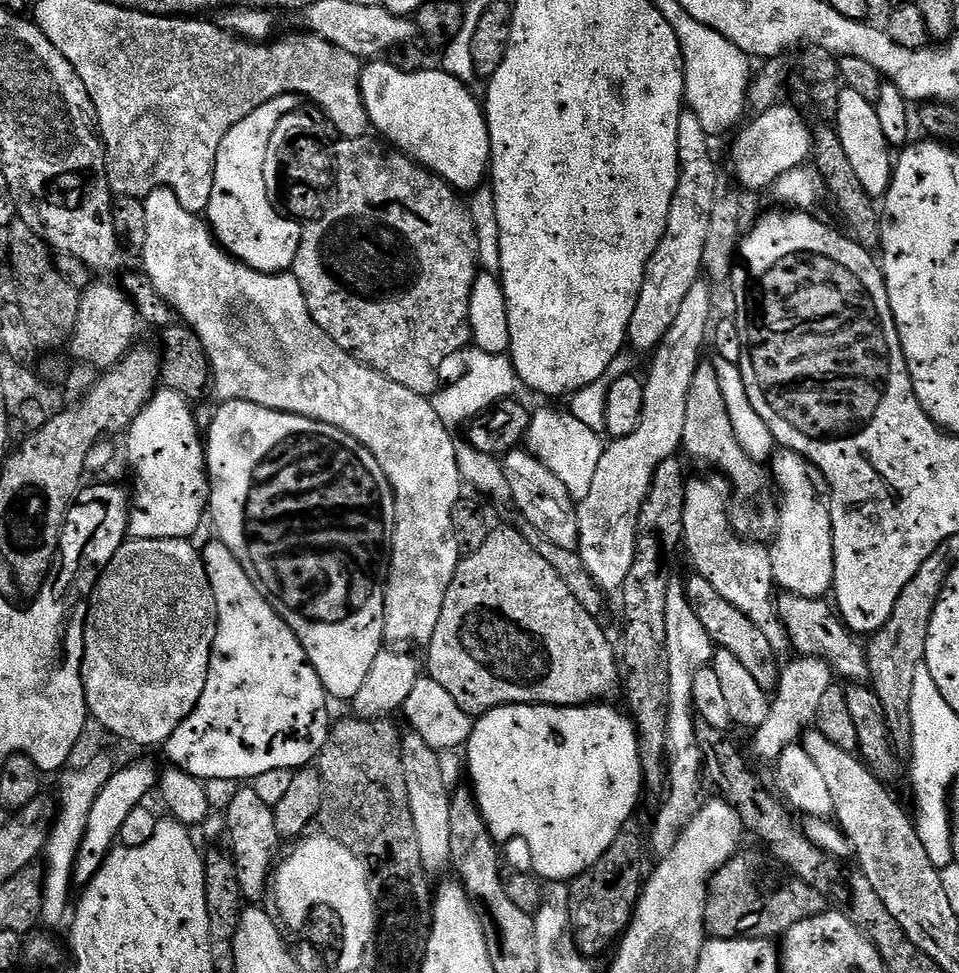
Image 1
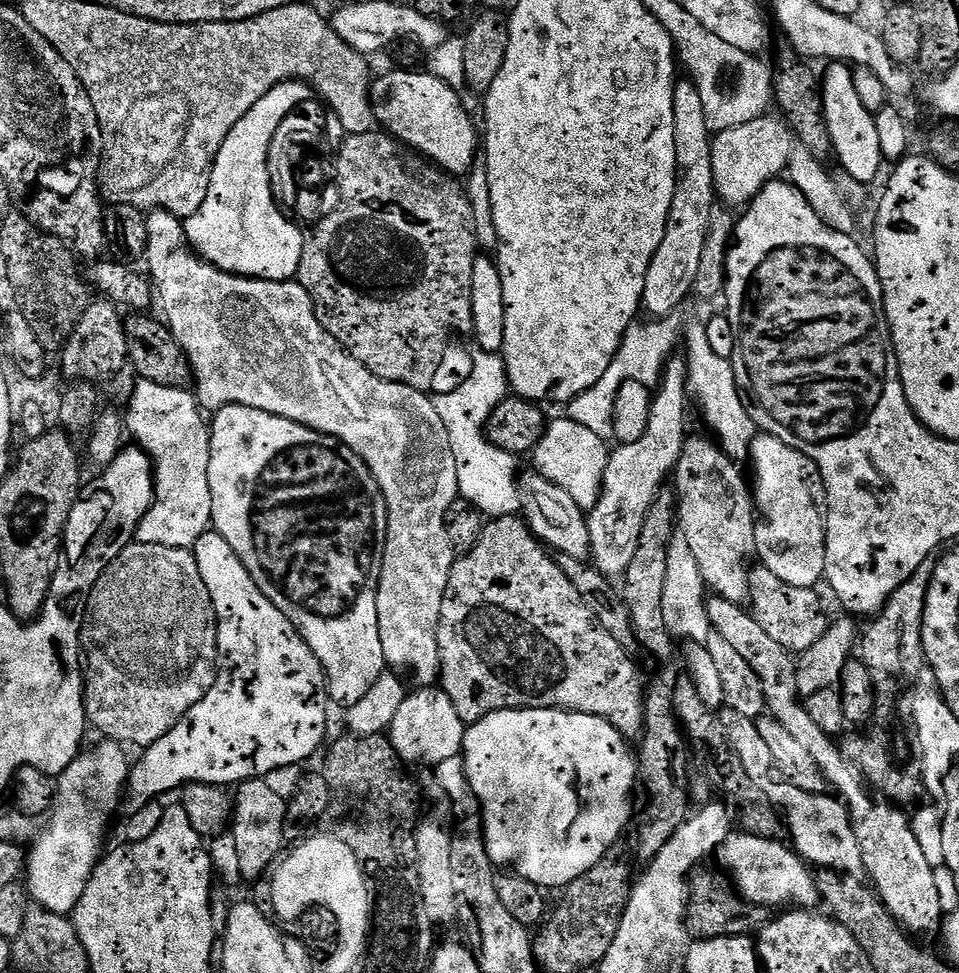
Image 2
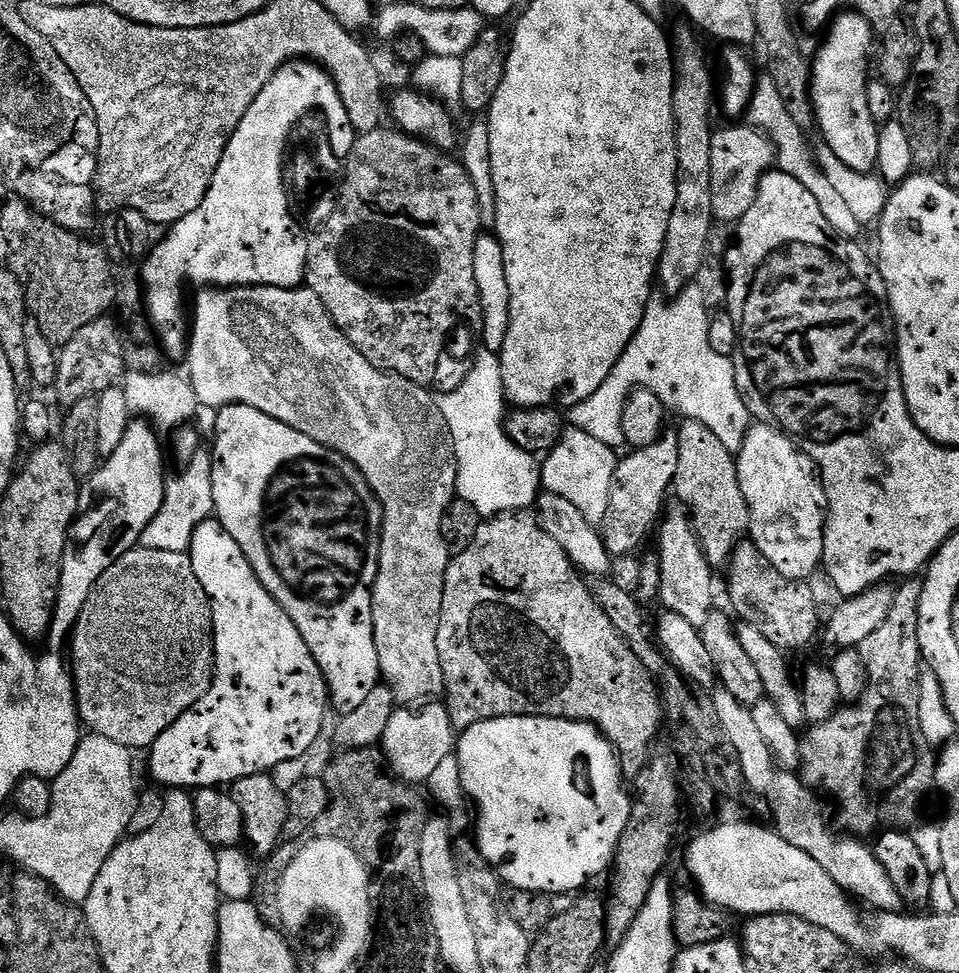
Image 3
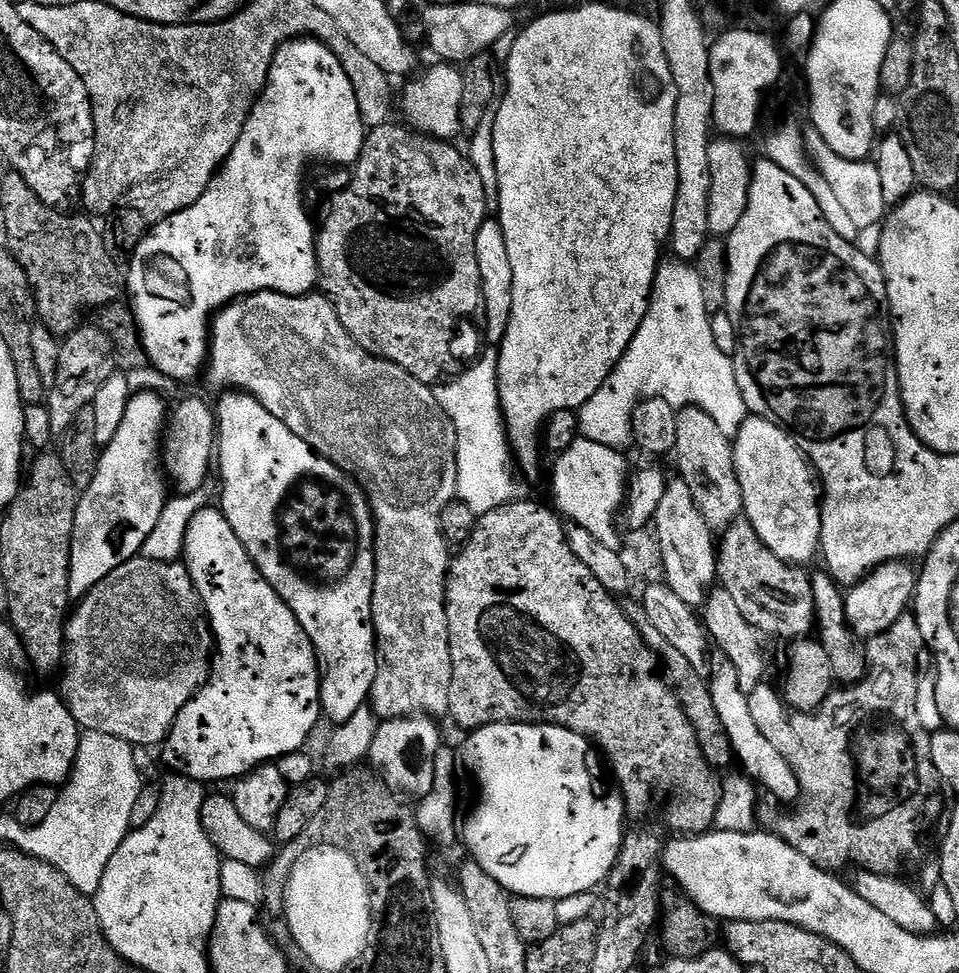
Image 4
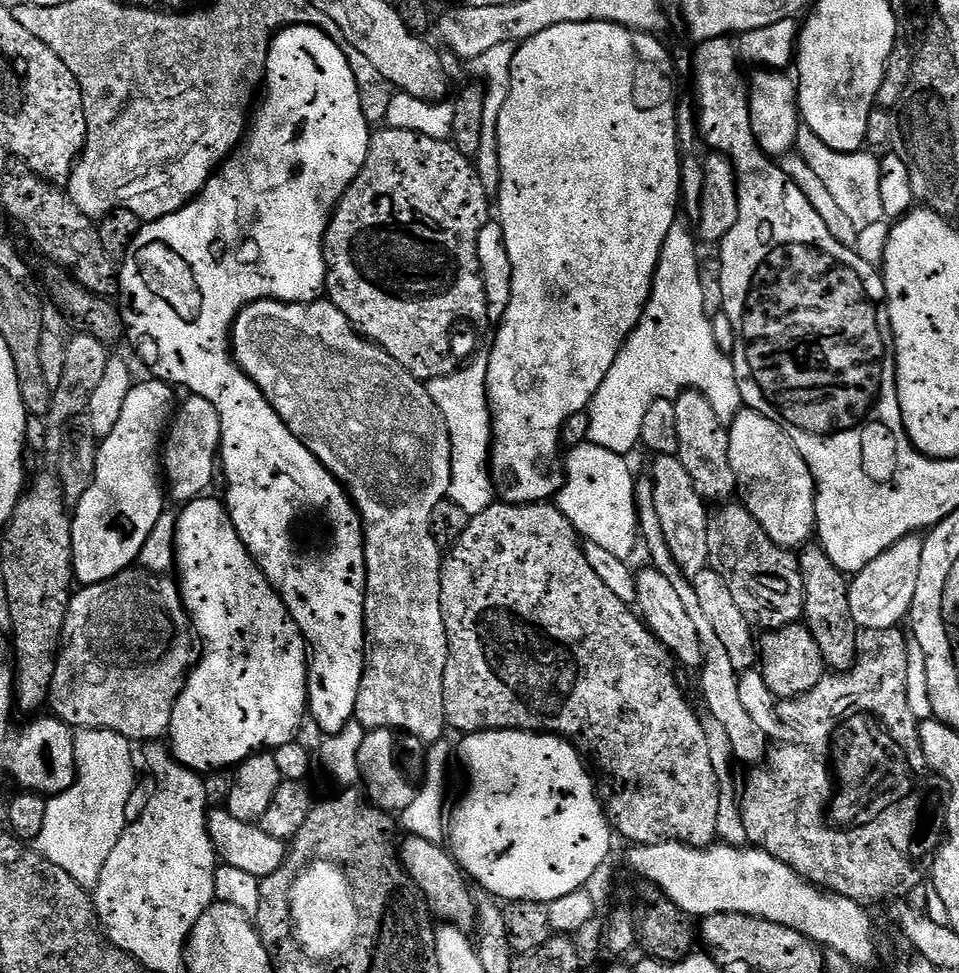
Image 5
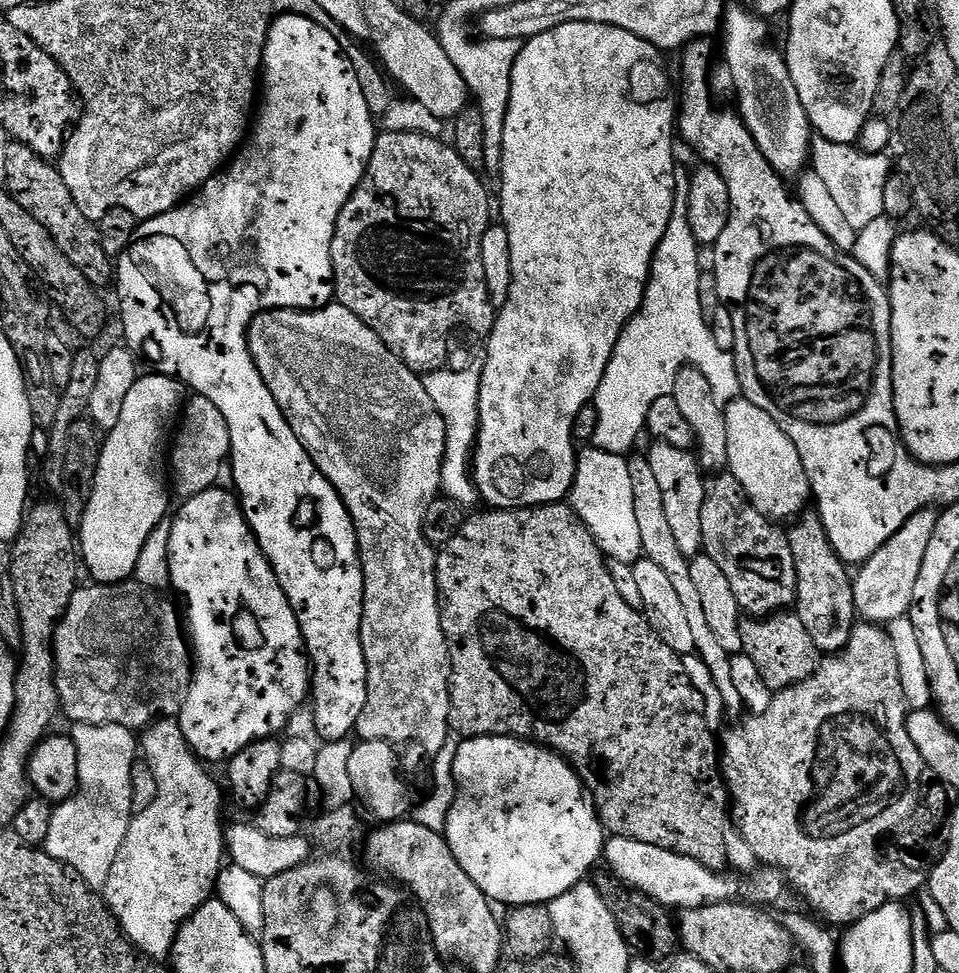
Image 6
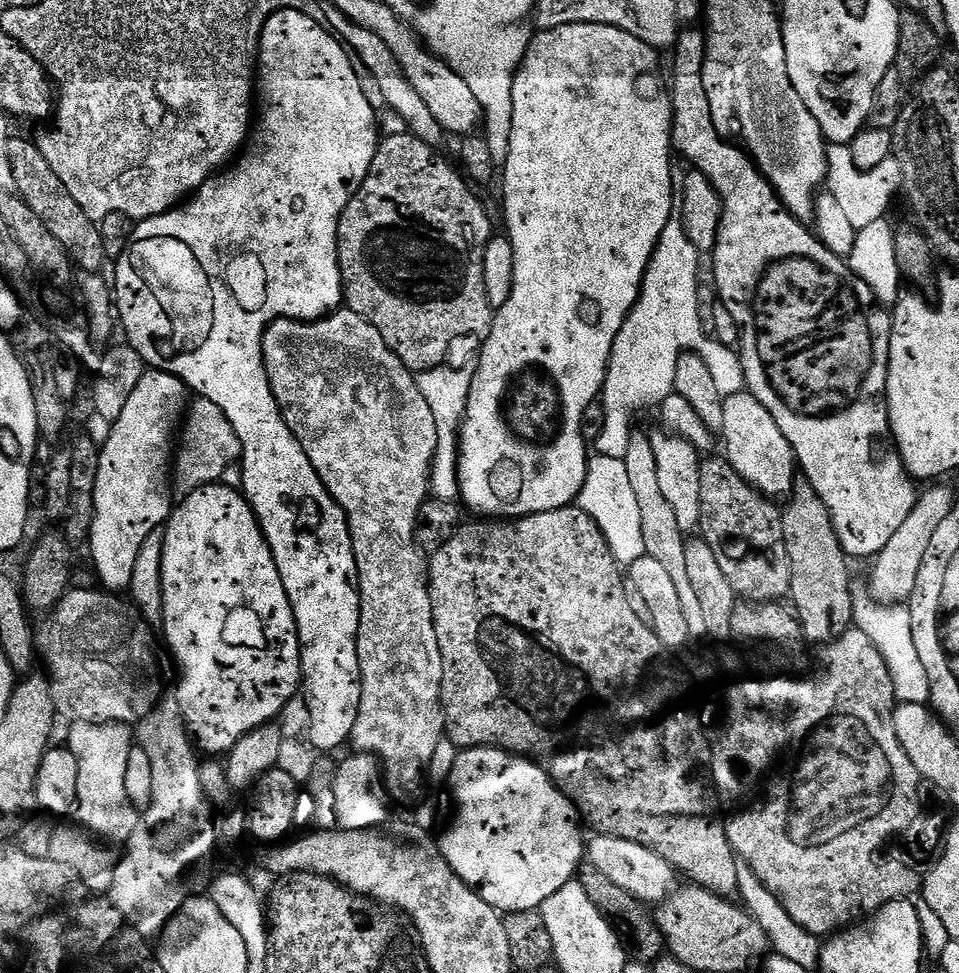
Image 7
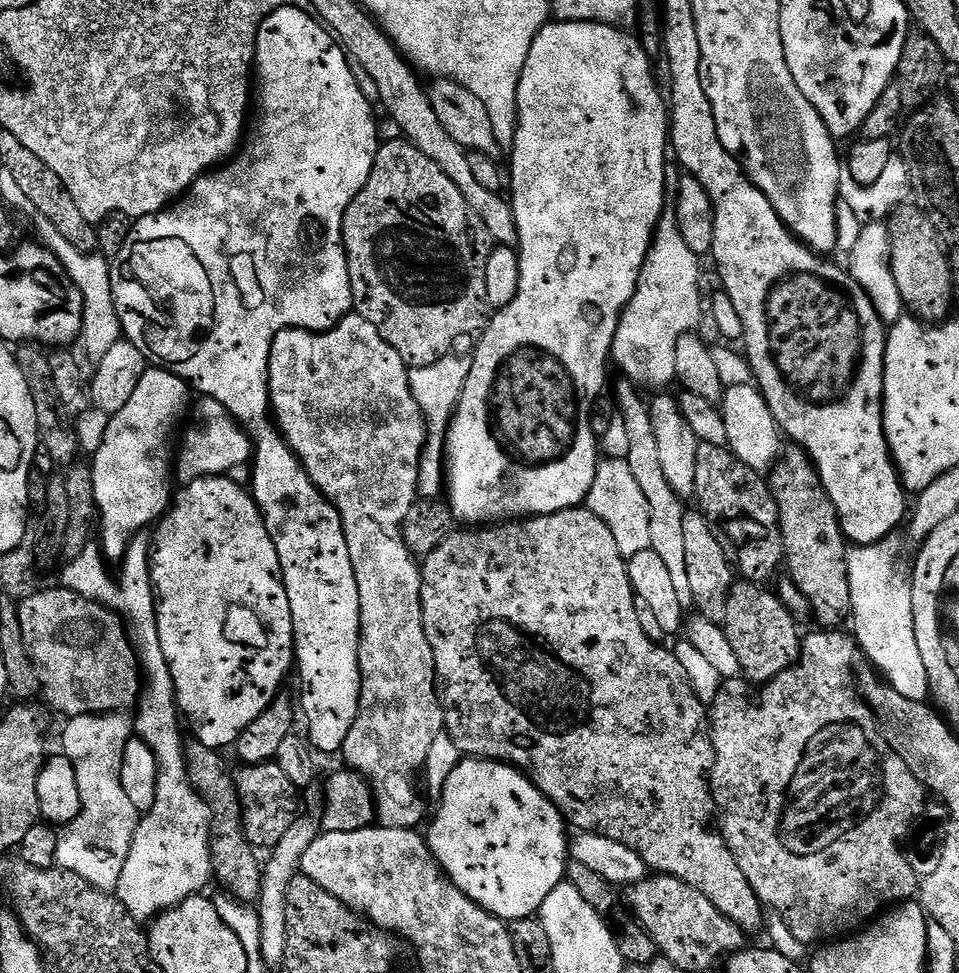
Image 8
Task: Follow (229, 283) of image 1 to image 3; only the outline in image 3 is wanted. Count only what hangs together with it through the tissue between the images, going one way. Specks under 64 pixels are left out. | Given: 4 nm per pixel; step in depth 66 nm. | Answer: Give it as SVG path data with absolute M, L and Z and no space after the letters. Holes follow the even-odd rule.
M257 284L250 288L213 288L205 287L196 296L196 313L190 316L190 339L188 342L188 351L186 353L186 365L188 371L186 377L192 384L194 394L197 395L199 403L204 408L212 408L211 410L219 410L227 406L227 404L245 404L254 410L262 410L262 414L270 414L270 418L274 418L278 422L282 422L286 426L290 426L294 430L298 430L302 434L306 434L306 438L314 438L314 442L318 442L322 446L326 446L330 450L334 450L338 454L342 454L350 462L354 462L354 466L358 466L358 470L366 478L366 482L370 486L370 490L374 490L374 494L378 498L378 502L384 511L384 529L380 535L380 561L378 562L378 574L376 581L372 587L372 617L374 618L374 646L378 650L378 658L380 659L380 675L383 683L393 692L395 699L400 702L412 702L408 700L418 700L417 702L427 701L429 698L436 698L444 691L444 671L442 670L442 662L438 658L438 622L442 614L442 594L444 593L444 579L446 578L446 570L448 569L448 561L450 559L450 545L444 541L442 534L442 514L446 514L446 510L452 505L456 496L456 451L452 445L452 431L448 429L446 418L442 414L442 410L436 404L436 396L425 385L415 384L401 376L393 376L391 372L383 372L381 368L374 367L370 362L366 362L366 358L362 358L362 354L355 348L346 338L346 334L342 334L342 330L330 318L330 314L326 310L326 306L322 306L322 298L318 298L318 294L314 294L314 290L310 290L306 286L298 288L275 288L274 286L266 286L265 284Z

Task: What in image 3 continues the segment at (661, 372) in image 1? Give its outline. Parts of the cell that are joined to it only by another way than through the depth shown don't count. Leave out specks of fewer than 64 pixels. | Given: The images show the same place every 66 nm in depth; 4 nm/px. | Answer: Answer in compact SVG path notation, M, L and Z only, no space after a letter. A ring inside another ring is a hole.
M665 431L656 444L635 449L617 463L609 508L600 525L604 544L613 557L635 553L648 528L659 521L667 498L666 490L675 483L678 470L678 438L675 431Z

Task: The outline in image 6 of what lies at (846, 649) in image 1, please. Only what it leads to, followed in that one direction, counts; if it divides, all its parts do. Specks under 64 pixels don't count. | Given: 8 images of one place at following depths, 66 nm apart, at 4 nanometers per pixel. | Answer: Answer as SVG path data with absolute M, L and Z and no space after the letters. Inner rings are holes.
M730 474L713 475L705 483L702 542L703 555L714 558L722 574L726 574L741 613L763 618L783 613L795 605L798 574L794 570L787 531L753 506L744 487Z

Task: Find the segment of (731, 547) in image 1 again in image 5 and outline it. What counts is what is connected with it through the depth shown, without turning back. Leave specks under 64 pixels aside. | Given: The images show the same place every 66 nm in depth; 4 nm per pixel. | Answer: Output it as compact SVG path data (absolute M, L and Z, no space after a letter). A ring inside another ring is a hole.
M681 392L680 396L674 401L674 418L676 419L676 433L678 434L678 442L680 443L679 457L682 466L686 466L686 472L694 478L698 494L703 496L705 501L720 500L716 502L724 502L729 499L728 496L732 491L737 491L736 475L730 466L730 438L728 437L728 429L718 418L718 414L714 410L714 406L710 406L710 402L700 392Z

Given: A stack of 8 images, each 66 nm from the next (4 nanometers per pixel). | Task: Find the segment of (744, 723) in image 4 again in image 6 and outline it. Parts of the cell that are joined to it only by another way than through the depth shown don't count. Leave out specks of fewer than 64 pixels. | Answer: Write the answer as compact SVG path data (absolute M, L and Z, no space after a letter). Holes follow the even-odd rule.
M633 455L628 460L630 470L631 485L634 492L635 518L639 525L639 535L642 537L641 550L643 555L650 561L655 562L660 569L666 573L674 590L678 593L678 599L682 601L682 607L686 613L686 618L694 633L695 655L701 656L710 666L710 674L713 682L720 692L721 699L724 700L724 707L729 713L741 711L742 701L738 690L734 690L734 674L732 673L732 661L730 653L722 650L722 645L717 642L715 635L710 630L710 625L706 623L706 613L702 611L702 601L698 595L698 589L690 579L689 557L678 550L678 541L674 539L671 527L666 518L666 506L662 502L662 489L658 487L658 477L650 470L650 462L643 455Z

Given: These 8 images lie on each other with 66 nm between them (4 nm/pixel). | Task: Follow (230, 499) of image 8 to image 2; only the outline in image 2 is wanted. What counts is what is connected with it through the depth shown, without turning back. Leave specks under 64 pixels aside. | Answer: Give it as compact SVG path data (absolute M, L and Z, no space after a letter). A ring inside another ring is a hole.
M215 530L204 532L198 538L194 551L198 562L198 570L202 573L202 582L206 582L206 590L210 590L210 598L214 602L216 621L218 622L216 685L206 694L206 698L202 698L202 702L195 704L165 736L158 738L158 742L154 742L149 748L143 749L141 756L144 757L141 758L140 764L133 763L131 765L126 785L126 796L127 800L129 796L129 809L132 810L155 801L160 798L163 792L174 791L173 793L175 793L177 790L183 789L185 784L214 784L217 786L232 784L231 786L239 786L246 780L263 778L270 770L278 770L278 766L303 765L315 757L312 755L319 750L320 743L323 742L324 735L328 732L328 708L330 709L328 679L324 677L324 667L320 665L318 658L314 658L310 646L306 646L306 642L300 637L298 630L294 630L290 618L286 618L286 614L282 614L282 610L278 610L278 606L274 606L274 602L270 602L270 598L266 598L266 594L262 594L262 590L258 590L254 578L250 578L250 570L246 570L246 566L242 566L238 554L234 554L230 542L226 542L226 538L222 538L222 534L218 534Z

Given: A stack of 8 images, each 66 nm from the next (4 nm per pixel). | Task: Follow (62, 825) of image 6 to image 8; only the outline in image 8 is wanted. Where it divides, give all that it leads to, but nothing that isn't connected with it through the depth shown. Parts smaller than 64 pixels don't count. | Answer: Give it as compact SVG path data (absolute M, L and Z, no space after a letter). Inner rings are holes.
M124 714L73 716L64 728L63 755L74 766L82 810L74 822L63 825L58 842L57 865L67 872L86 878L91 888L115 893L122 866L130 854L130 842L138 823L138 813L122 786L122 754L126 742L133 739L134 724Z

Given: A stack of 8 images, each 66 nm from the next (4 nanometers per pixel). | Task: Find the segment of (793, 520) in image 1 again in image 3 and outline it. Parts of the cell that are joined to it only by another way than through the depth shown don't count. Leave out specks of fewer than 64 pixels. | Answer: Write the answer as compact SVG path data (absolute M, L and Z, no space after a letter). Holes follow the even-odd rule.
M759 422L753 423L746 434L746 442L742 442L742 450L736 456L736 469L738 470L738 482L742 486L742 494L746 494L746 506L750 510L750 540L756 545L758 551L766 558L766 562L770 562L770 566L774 566L774 570L778 570L778 574L786 574L786 578L791 580L807 581L808 576L812 576L821 567L824 559L824 522L826 519L826 501L824 498L824 481L820 479L820 470L816 467L816 463L809 458L800 447L797 446L795 440L784 432L772 428L768 424Z

